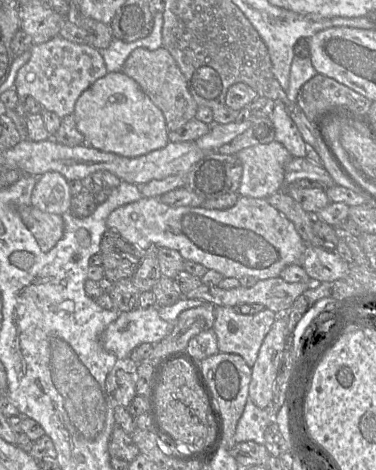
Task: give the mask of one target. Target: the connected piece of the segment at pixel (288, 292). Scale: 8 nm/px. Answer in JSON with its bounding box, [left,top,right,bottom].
[184,276,311,314]

